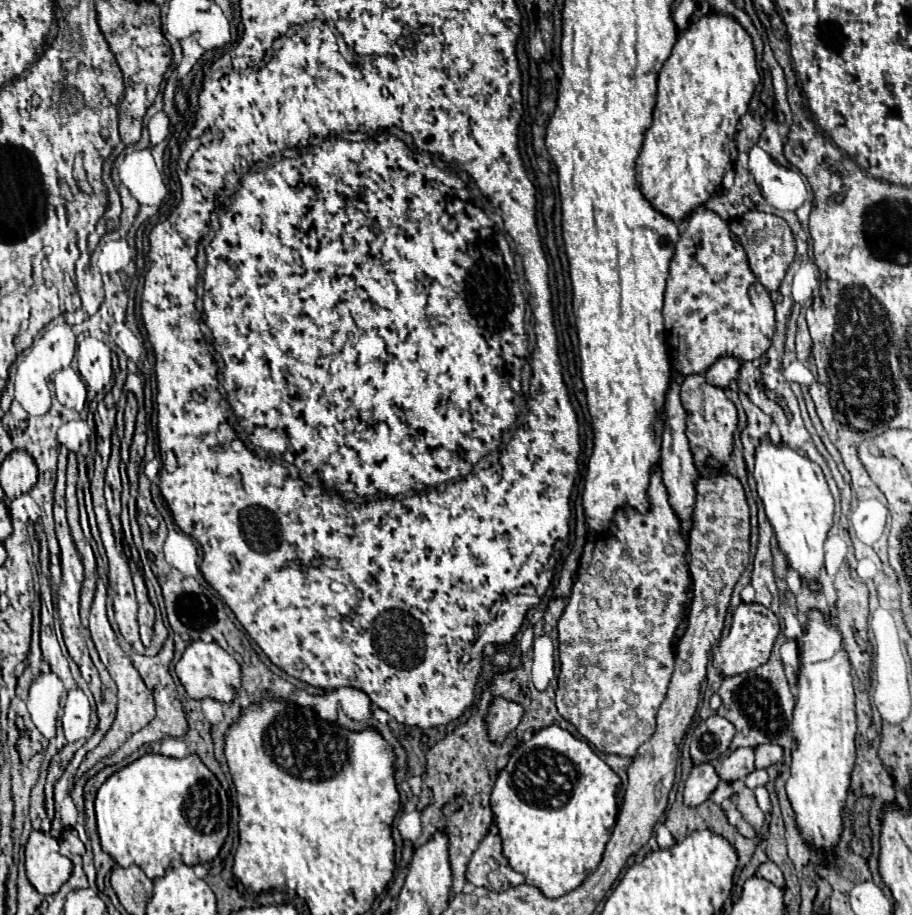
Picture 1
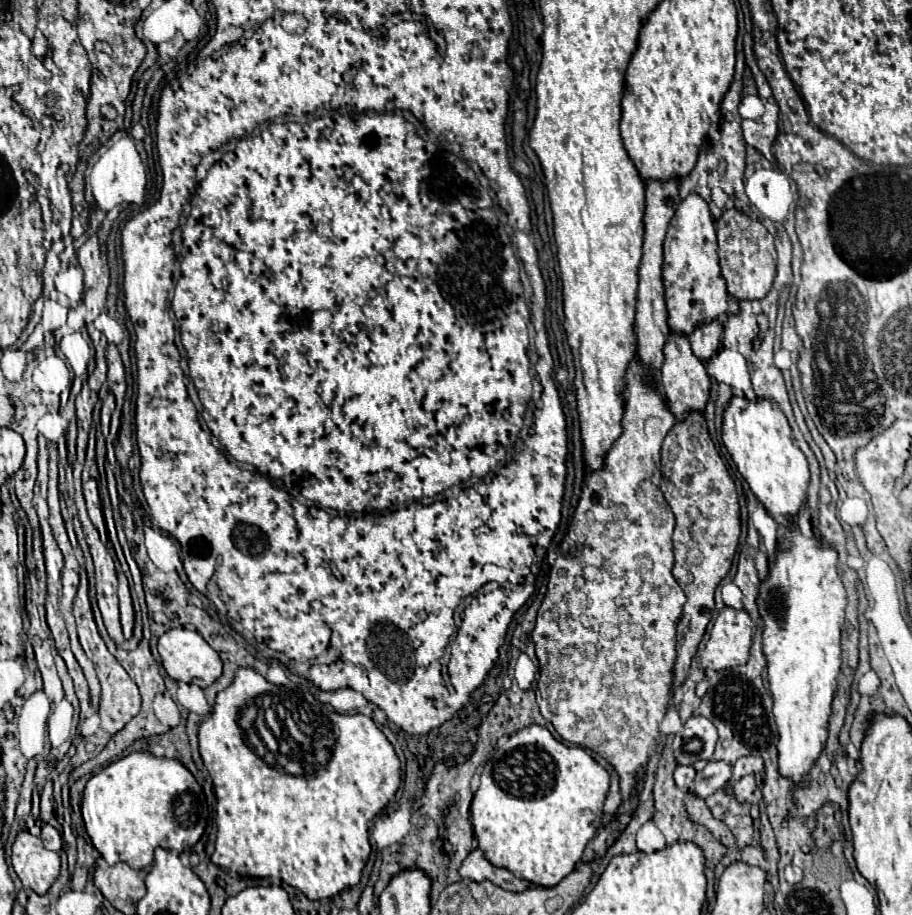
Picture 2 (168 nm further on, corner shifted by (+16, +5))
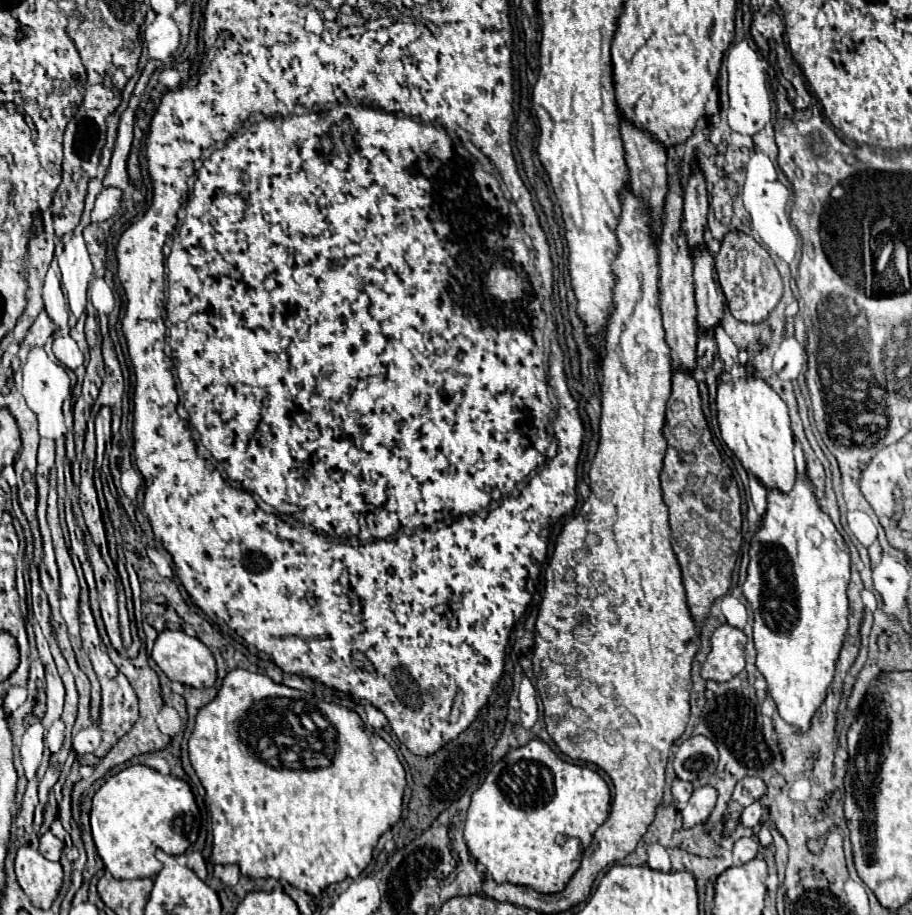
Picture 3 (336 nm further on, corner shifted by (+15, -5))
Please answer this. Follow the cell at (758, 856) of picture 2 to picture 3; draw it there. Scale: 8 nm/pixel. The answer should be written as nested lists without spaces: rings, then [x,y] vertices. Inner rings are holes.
[[[753,837],[737,839],[735,845],[733,845],[733,863],[735,865],[743,865],[743,863],[755,859],[757,857],[757,849],[759,849],[759,843]]]

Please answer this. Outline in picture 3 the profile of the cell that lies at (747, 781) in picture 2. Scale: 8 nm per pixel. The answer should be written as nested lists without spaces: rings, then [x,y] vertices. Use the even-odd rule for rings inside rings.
[[[755,801],[753,805],[749,805],[749,807],[743,809],[743,813],[741,813],[741,823],[743,823],[745,827],[753,829],[753,827],[759,825],[759,817],[761,817],[761,803]]]

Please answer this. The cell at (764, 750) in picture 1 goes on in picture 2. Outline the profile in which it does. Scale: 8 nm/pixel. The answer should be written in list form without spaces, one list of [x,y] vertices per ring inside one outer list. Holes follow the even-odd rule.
[[[746,755],[746,757],[740,757],[734,765],[732,765],[732,771],[734,771],[734,779],[740,779],[748,773],[758,773],[764,769],[764,761],[756,755]]]

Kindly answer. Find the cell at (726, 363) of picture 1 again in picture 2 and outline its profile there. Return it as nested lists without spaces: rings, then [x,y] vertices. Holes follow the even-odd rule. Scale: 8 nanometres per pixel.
[[[720,321],[716,323],[706,323],[704,327],[698,327],[692,335],[690,335],[690,343],[692,343],[692,351],[694,355],[706,363],[710,357],[714,357],[720,349],[722,343],[722,325]]]

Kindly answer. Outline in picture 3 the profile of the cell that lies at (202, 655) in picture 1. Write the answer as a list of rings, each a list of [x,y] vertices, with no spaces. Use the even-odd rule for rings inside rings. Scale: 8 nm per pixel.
[[[169,629],[161,631],[151,651],[151,657],[171,681],[179,681],[183,685],[197,687],[197,689],[211,687],[215,683],[217,669],[211,651],[197,637],[189,637],[185,631],[169,631]]]

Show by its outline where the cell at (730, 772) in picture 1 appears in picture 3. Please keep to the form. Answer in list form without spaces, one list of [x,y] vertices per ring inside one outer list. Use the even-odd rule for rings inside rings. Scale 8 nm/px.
[[[703,785],[701,789],[695,789],[689,803],[683,807],[683,827],[695,827],[699,823],[705,823],[711,815],[717,801],[717,791],[711,785]]]

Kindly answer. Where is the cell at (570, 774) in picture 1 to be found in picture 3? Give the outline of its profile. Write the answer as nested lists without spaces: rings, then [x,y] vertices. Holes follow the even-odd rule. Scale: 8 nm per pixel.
[[[533,739],[527,745],[507,753],[473,793],[465,819],[463,839],[475,861],[485,865],[497,883],[527,885],[539,893],[557,893],[565,889],[579,869],[581,851],[593,841],[593,833],[609,817],[611,793],[603,777],[587,767],[567,763],[543,741]]]

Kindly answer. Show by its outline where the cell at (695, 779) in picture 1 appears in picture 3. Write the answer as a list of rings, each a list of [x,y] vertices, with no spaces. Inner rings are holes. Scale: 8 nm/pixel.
[[[675,779],[673,785],[671,785],[671,791],[673,791],[673,799],[675,799],[677,807],[683,807],[683,805],[689,801],[691,793],[693,793],[693,785],[691,785],[689,781]]]

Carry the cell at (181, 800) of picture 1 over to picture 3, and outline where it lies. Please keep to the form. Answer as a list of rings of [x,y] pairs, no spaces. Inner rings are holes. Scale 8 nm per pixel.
[[[131,765],[121,773],[109,777],[93,797],[91,805],[91,829],[93,841],[97,845],[99,857],[105,863],[105,869],[115,879],[139,879],[155,877],[159,873],[159,861],[155,857],[157,849],[163,849],[169,855],[185,853],[197,839],[199,833],[199,809],[189,785],[173,775],[161,775],[159,771],[147,765]]]

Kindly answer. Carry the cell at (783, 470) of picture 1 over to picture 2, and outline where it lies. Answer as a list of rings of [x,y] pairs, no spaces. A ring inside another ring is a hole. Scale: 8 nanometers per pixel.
[[[734,397],[724,413],[722,441],[758,503],[782,529],[792,527],[788,517],[798,517],[802,505],[806,503],[810,483],[806,455],[792,441],[790,433],[790,425],[780,407],[766,399],[748,401],[746,397]]]

